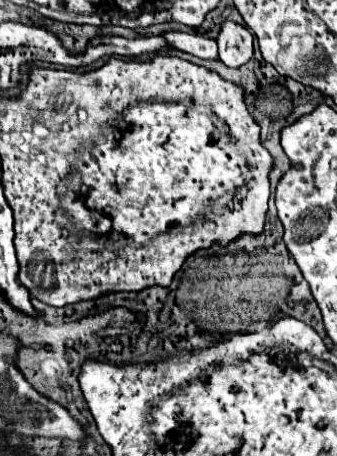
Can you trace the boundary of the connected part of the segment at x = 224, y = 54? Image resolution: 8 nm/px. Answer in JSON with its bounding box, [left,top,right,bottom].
[216,21,253,67]

